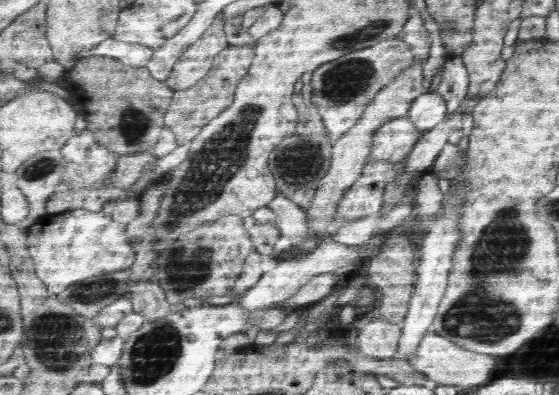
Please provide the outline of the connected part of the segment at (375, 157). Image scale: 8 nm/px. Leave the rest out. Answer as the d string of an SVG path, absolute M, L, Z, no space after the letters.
M407 116L384 122L373 134L371 156L366 163L381 160L396 164L405 160L421 133Z

